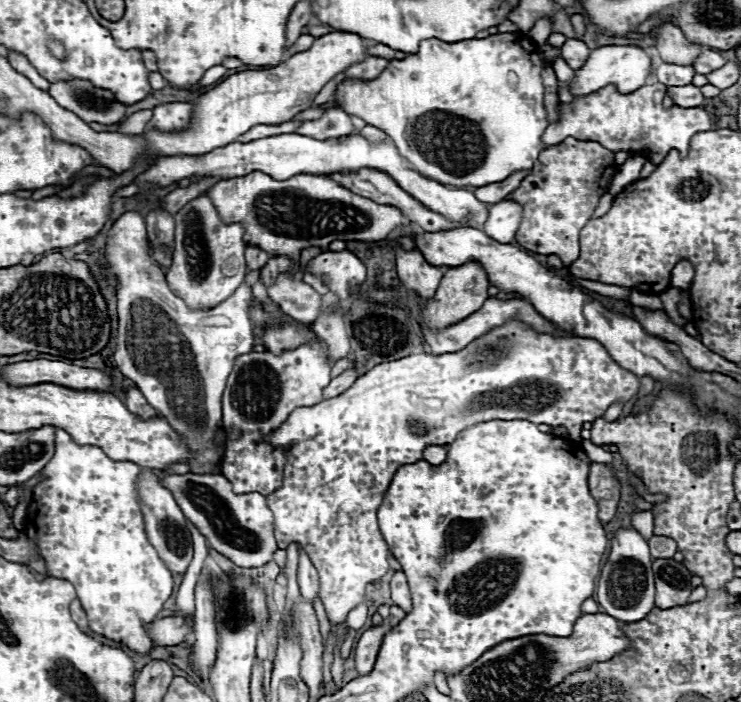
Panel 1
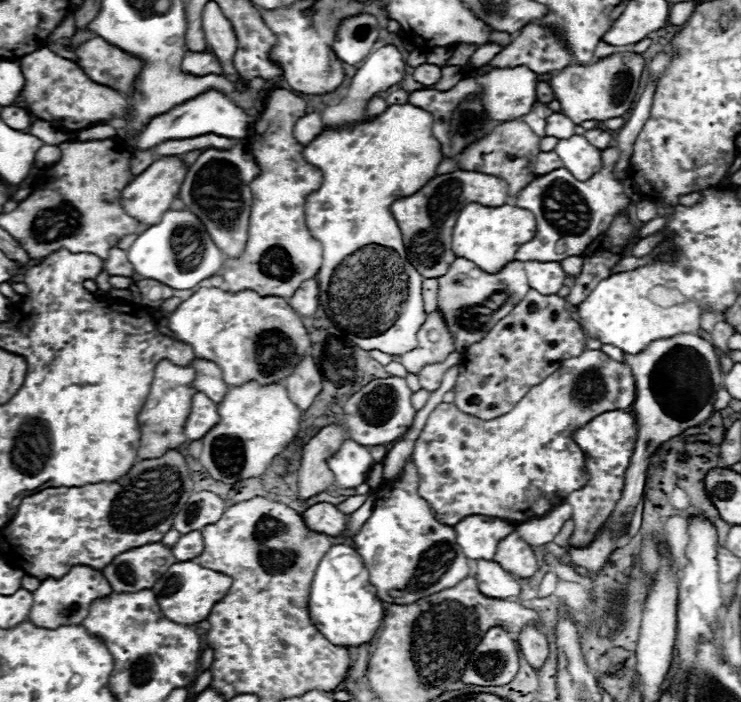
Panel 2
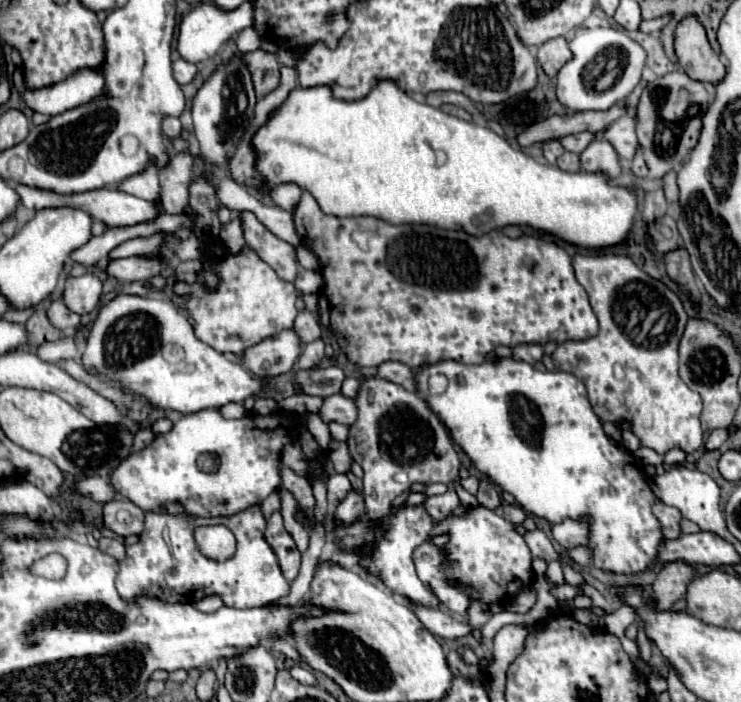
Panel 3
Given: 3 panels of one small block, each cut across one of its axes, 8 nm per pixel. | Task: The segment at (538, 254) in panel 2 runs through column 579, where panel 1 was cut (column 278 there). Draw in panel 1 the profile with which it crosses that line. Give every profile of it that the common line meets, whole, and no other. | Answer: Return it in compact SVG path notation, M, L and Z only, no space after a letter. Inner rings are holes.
M254 170L242 178L216 182L206 190L206 196L216 206L222 222L242 224L244 242L248 246L258 246L270 256L288 256L300 260L300 252L310 246L326 252L334 240L384 240L394 232L394 228L400 226L410 226L412 230L422 232L404 216L402 210L354 194L344 186L330 182L326 176L296 174L288 180L274 180L268 174Z

